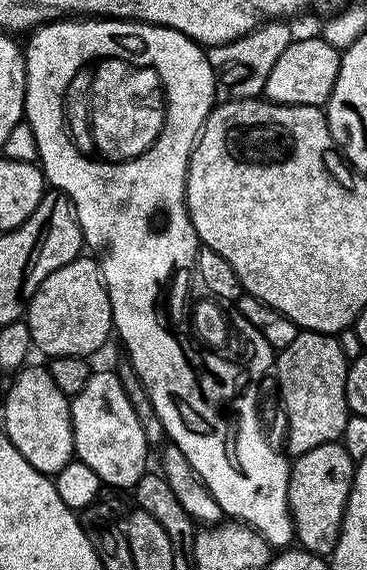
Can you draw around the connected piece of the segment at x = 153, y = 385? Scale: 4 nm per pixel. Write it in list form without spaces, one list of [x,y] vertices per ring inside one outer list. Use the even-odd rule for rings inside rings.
[[[95,16],[57,18],[54,22],[35,27],[27,38],[28,46],[26,42],[24,50],[23,121],[30,124],[34,140],[38,140],[38,165],[44,171],[47,185],[72,201],[80,230],[84,234],[84,246],[92,250],[108,250],[100,262],[100,272],[104,275],[104,287],[108,289],[112,325],[128,349],[127,361],[145,386],[154,411],[164,425],[167,441],[178,447],[186,460],[190,460],[190,468],[198,472],[214,500],[218,500],[225,516],[258,531],[273,548],[291,547],[294,523],[288,501],[288,485],[292,479],[292,467],[289,459],[268,443],[264,426],[260,423],[260,410],[256,407],[260,402],[260,381],[264,373],[267,370],[269,373],[274,366],[272,346],[266,344],[266,336],[262,336],[262,332],[258,332],[250,320],[240,322],[240,326],[244,326],[244,334],[248,334],[247,345],[252,349],[252,355],[247,359],[248,370],[239,370],[238,361],[227,362],[208,350],[199,350],[188,335],[188,322],[184,319],[188,277],[193,277],[196,252],[202,245],[188,215],[184,182],[188,178],[192,147],[196,145],[208,113],[218,102],[218,74],[208,59],[205,47],[174,28],[155,26],[153,22]],[[104,58],[117,58],[135,66],[152,67],[160,77],[166,99],[164,123],[152,146],[137,158],[124,162],[95,162],[87,158],[72,143],[64,127],[64,97],[68,94],[68,85],[87,62],[92,64]]]

